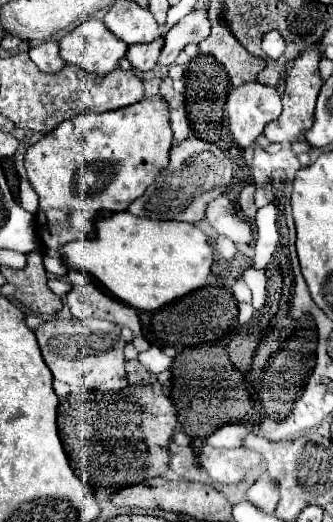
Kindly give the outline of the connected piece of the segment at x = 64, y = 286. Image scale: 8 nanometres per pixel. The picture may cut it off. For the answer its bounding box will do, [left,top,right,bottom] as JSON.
[48,278,72,296]

